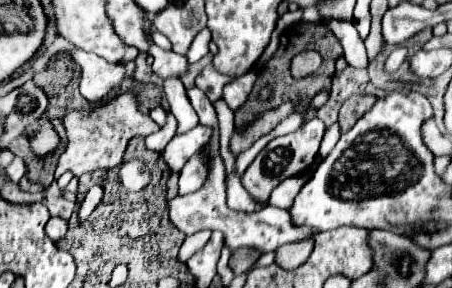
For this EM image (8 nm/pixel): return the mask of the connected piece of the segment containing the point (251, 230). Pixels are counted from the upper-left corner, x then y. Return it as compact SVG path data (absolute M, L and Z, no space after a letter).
M189 88L187 96L199 116L199 124L201 126L209 126L213 130L209 142L205 144L205 154L207 154L207 180L205 184L187 196L175 196L173 200L169 200L169 218L171 222L183 232L183 234L195 234L201 230L219 230L223 233L226 246L231 250L231 254L237 248L251 246L253 250L259 250L261 254L273 252L279 246L287 244L287 242L295 242L295 240L303 240L309 236L315 236L317 230L305 230L299 226L293 226L289 212L275 208L275 206L265 206L261 210L255 212L239 212L239 210L231 210L227 206L227 182L225 182L225 162L219 154L221 146L219 146L219 120L217 120L217 112L211 106L211 100L205 96L203 90L199 88Z

